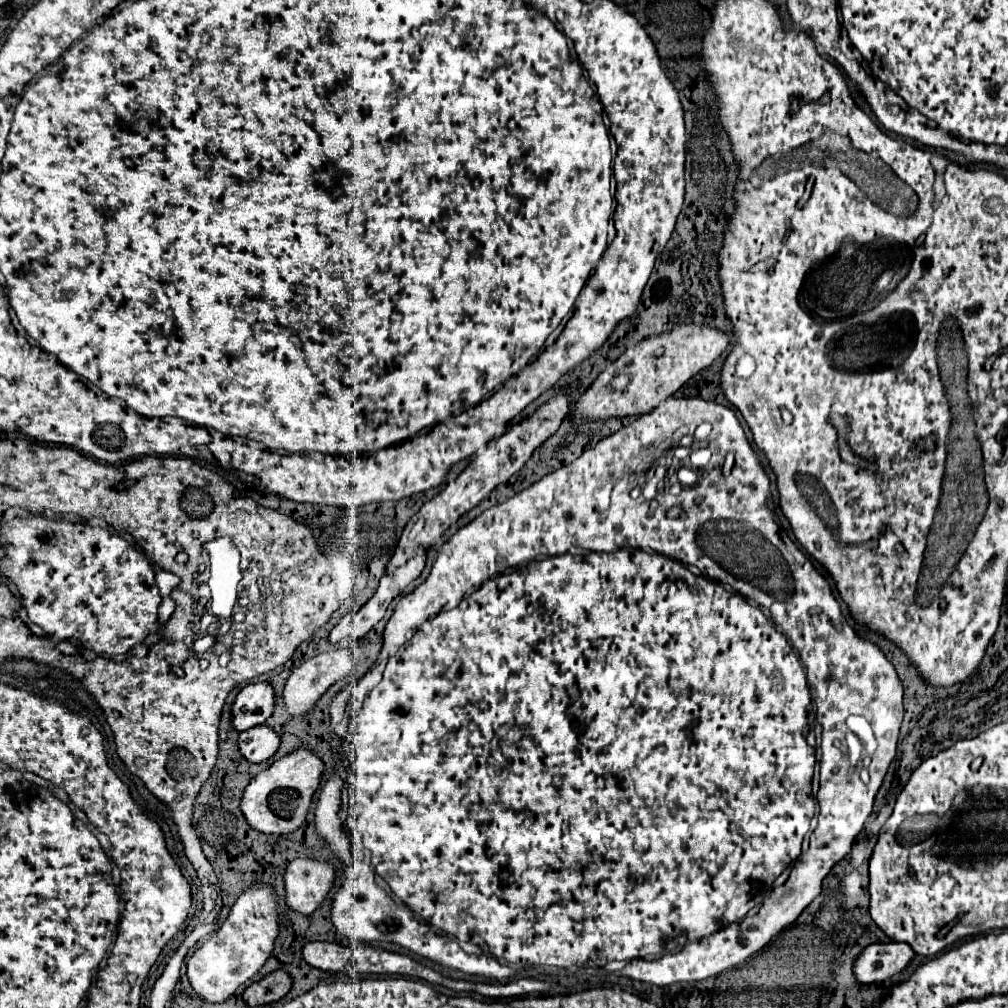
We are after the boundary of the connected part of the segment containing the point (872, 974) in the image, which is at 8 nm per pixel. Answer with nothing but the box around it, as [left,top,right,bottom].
[854,942,914,984]

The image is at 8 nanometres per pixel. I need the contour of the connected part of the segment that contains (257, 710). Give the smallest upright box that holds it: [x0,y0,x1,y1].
[232,682,274,732]

